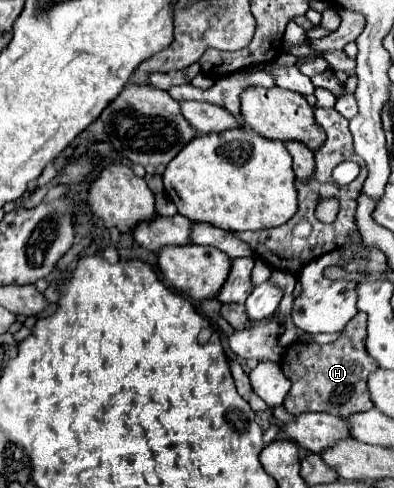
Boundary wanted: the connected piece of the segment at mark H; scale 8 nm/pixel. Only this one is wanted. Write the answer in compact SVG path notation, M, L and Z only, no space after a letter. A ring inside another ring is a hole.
M362 311L346 325L340 339L334 343L292 343L286 349L280 367L292 381L292 389L284 401L284 407L292 415L300 415L302 411L322 411L348 417L374 407L366 381L368 375L378 369L378 365L366 351L366 315Z

